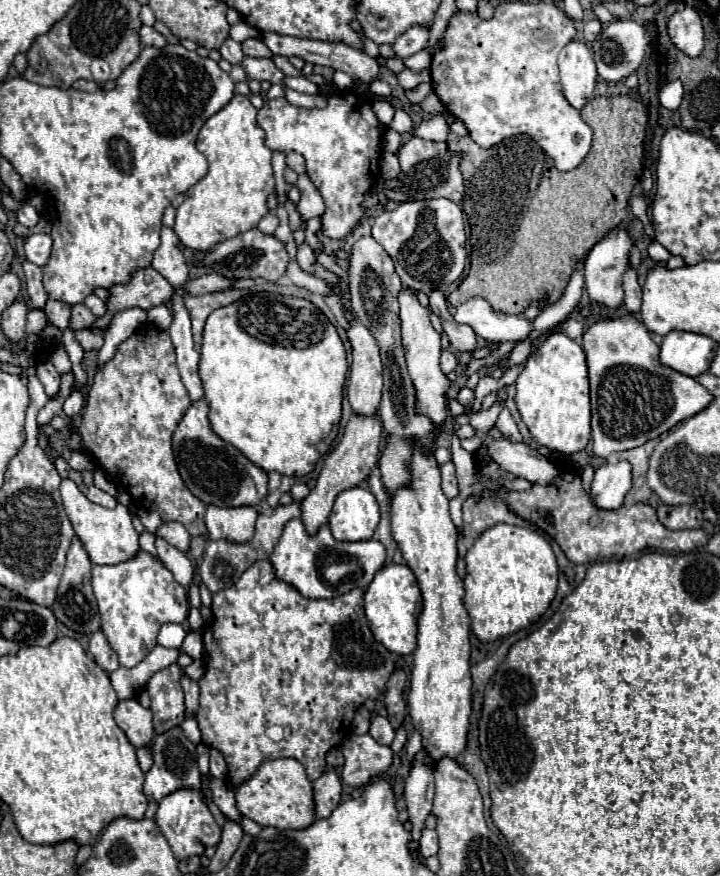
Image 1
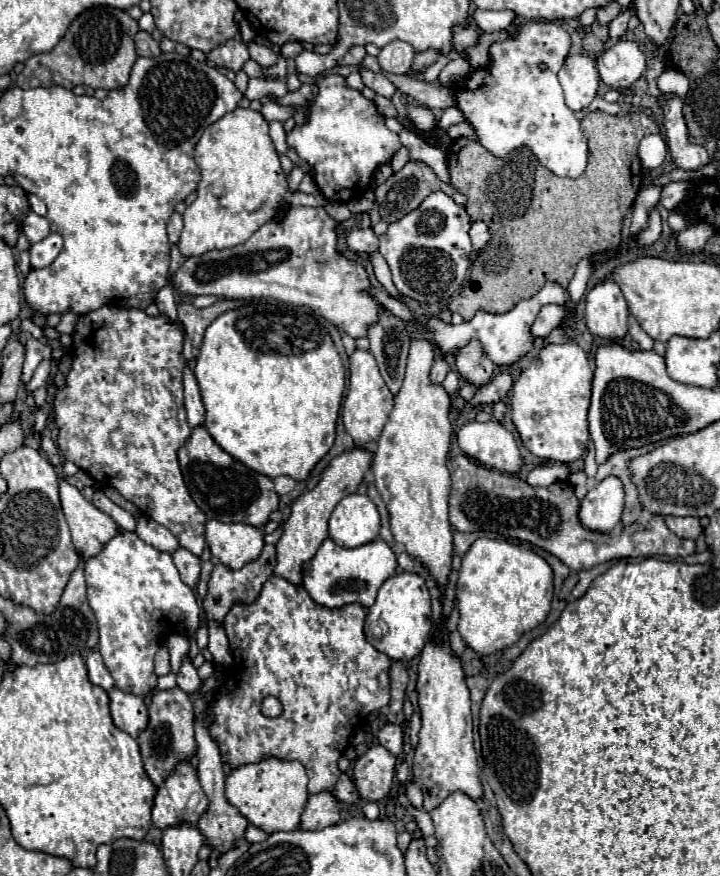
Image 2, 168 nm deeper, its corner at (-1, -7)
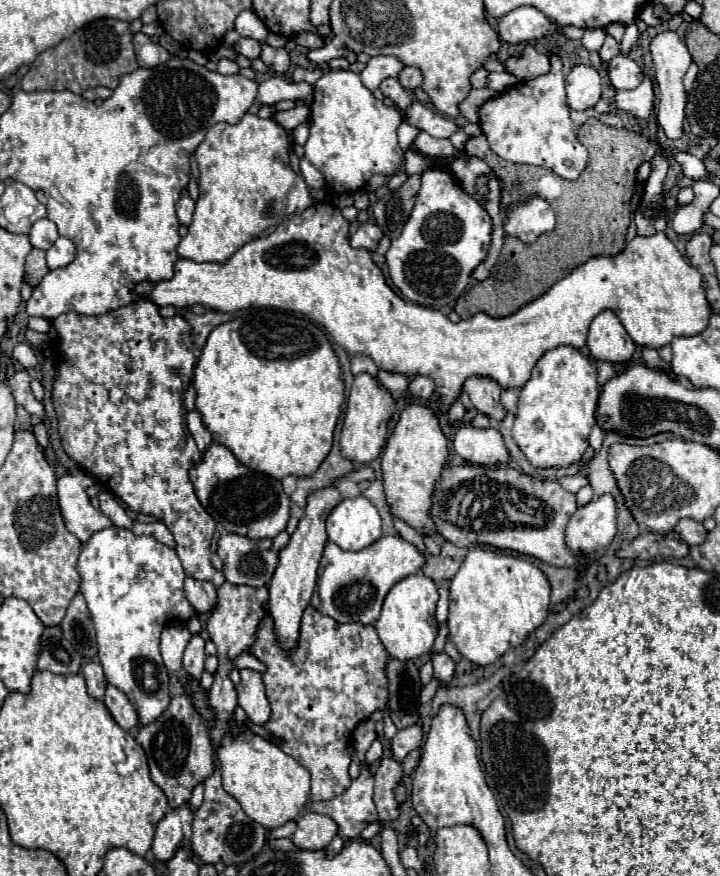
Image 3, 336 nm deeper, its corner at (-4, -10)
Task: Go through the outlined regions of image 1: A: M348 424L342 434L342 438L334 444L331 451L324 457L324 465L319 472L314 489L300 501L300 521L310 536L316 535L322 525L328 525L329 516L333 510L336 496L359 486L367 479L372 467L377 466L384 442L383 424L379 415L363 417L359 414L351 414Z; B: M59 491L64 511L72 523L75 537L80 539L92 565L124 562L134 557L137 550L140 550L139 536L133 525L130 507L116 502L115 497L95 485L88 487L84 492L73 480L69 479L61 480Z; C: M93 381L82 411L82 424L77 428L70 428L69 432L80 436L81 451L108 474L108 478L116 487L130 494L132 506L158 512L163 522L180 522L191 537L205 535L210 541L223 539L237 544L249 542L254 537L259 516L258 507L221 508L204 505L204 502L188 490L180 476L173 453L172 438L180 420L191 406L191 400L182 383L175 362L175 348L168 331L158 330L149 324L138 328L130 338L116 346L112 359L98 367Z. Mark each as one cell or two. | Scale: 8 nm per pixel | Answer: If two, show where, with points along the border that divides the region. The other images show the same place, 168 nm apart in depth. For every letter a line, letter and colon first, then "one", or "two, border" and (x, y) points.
A: one
B: two, border (85, 492), (84, 494), (89, 499), (105, 507), (112, 508), (119, 503)
C: two, border (207, 506), (203, 515), (206, 535)

